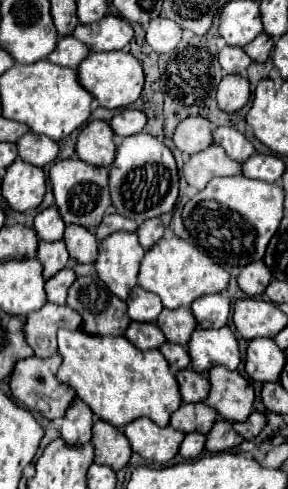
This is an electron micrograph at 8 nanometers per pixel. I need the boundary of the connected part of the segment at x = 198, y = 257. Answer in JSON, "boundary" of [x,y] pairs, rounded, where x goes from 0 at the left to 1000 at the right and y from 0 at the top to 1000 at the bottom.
{"boundary":[[[563,485],[521,513],[507,513],[486,558],[479,558],[479,583],[507,595],[542,599],[563,611],[563,624],[583,632],[618,632],[632,624],[660,624],[674,611],[722,603],[722,599],[764,599],[792,587],[792,554],[771,550],[757,538],[743,538],[715,517],[701,517],[681,501],[625,489],[625,485]]]}

